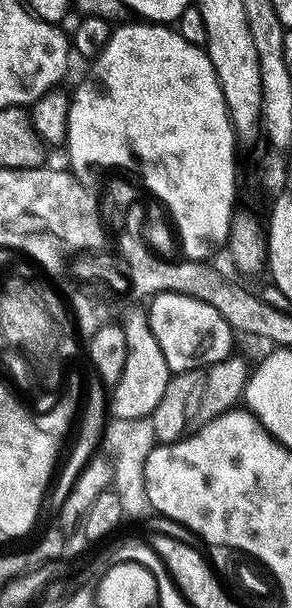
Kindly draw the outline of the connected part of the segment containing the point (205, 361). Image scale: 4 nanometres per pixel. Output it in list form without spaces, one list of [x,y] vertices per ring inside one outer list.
[[[160,292],[149,301],[148,319],[152,334],[156,334],[156,342],[160,342],[160,350],[164,350],[164,362],[168,362],[171,373],[187,372],[193,368],[205,368],[208,364],[215,364],[231,355],[236,339],[235,333],[224,322],[224,318],[208,302],[200,302],[188,294],[179,292]]]

